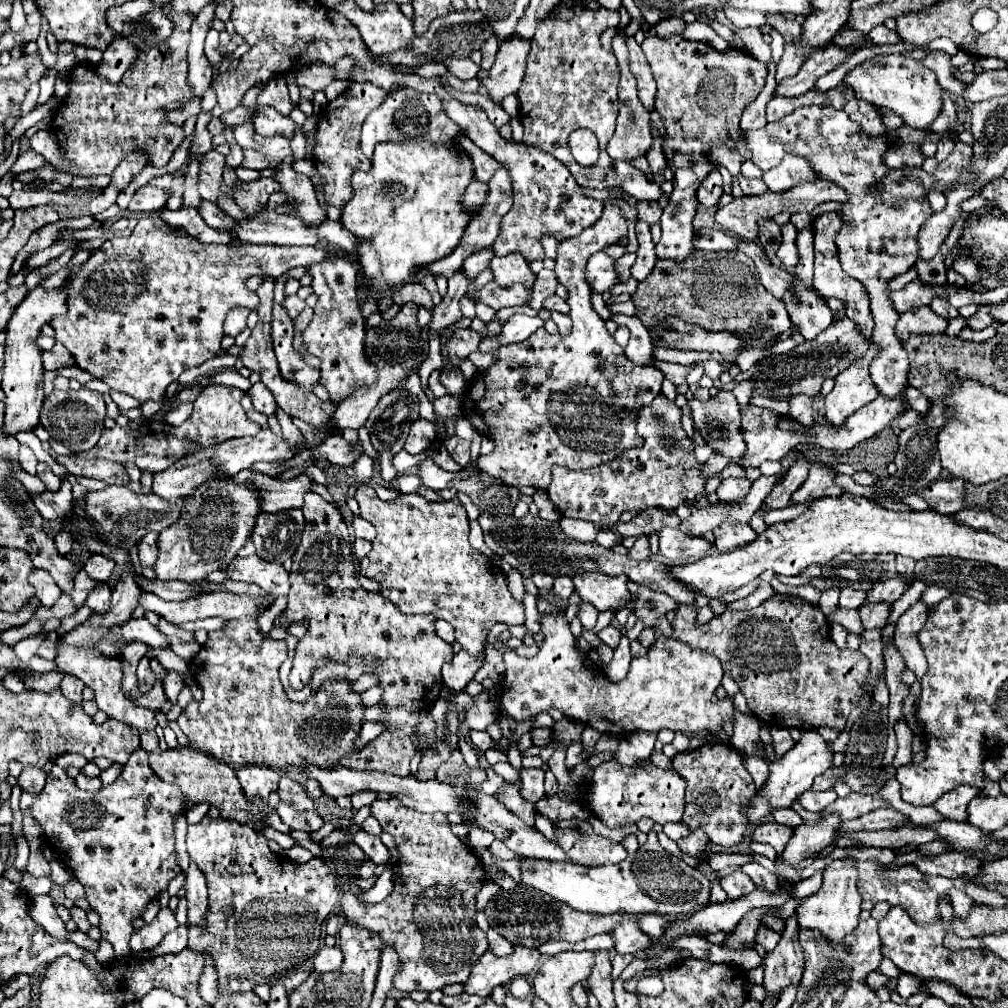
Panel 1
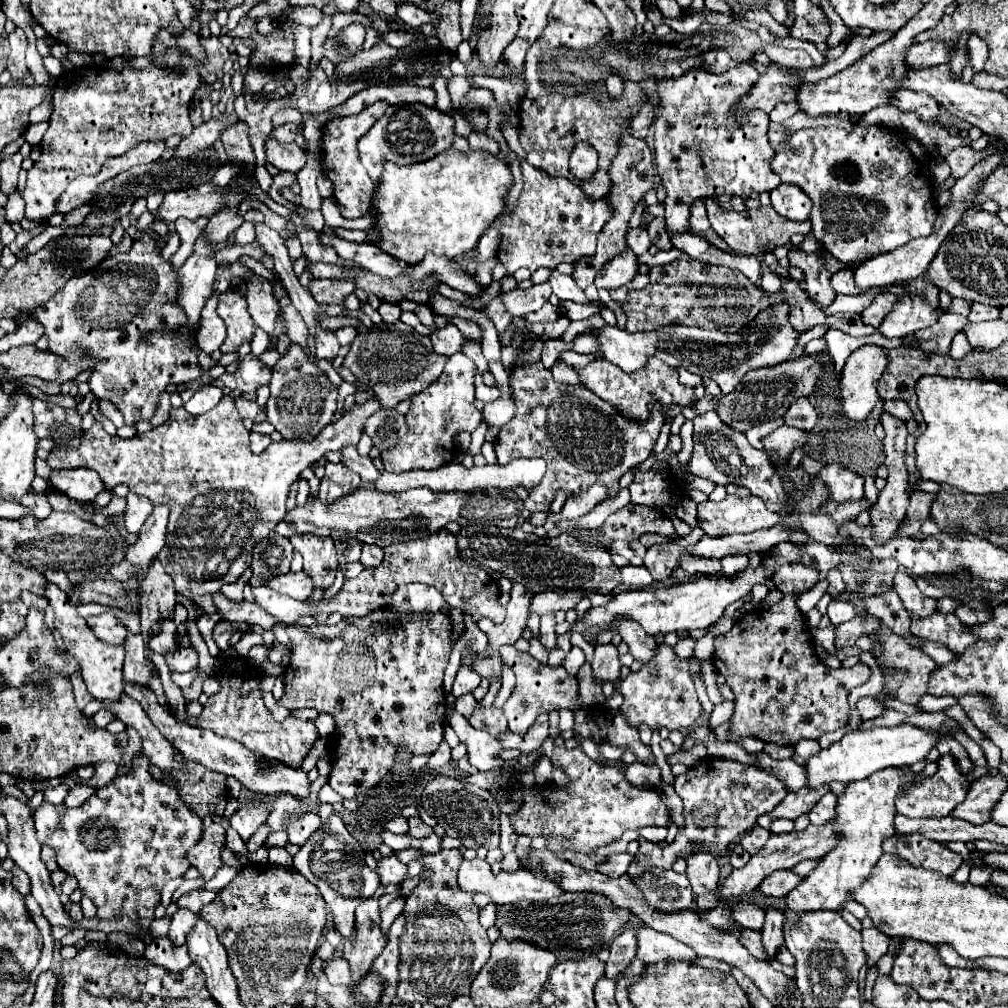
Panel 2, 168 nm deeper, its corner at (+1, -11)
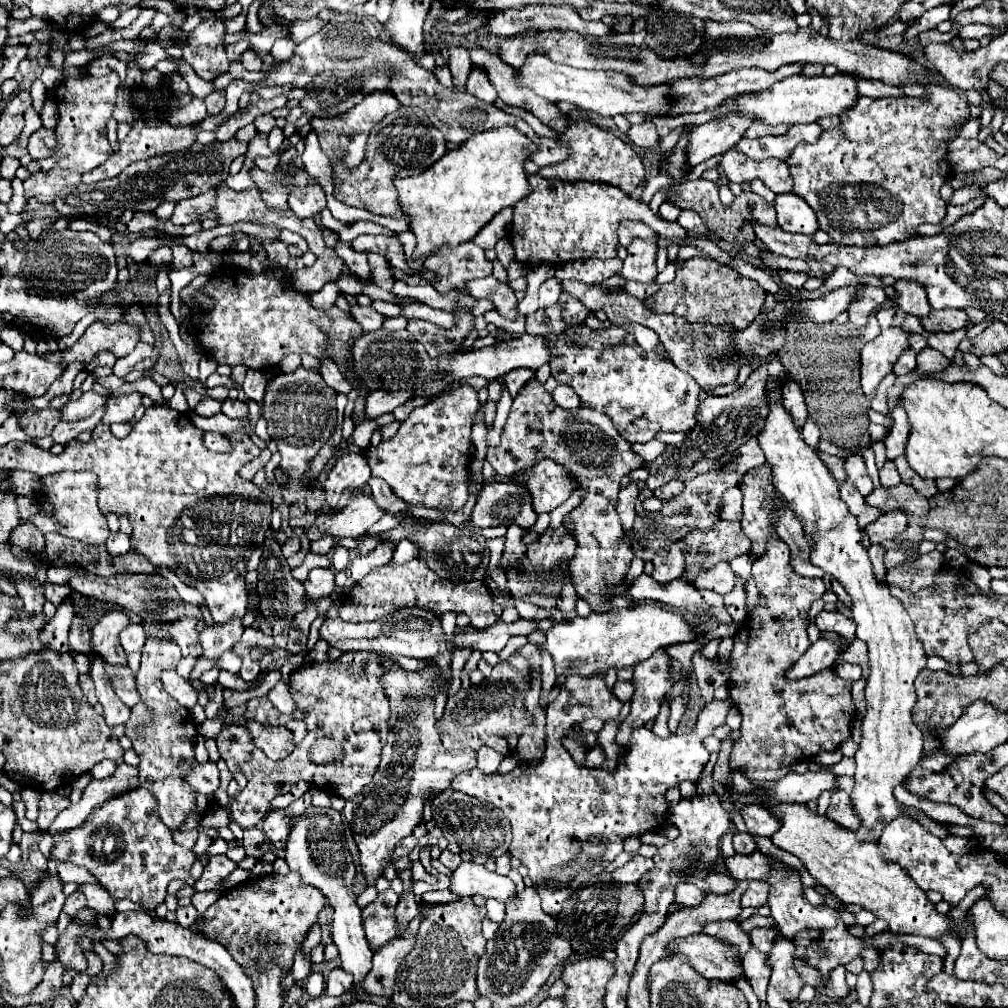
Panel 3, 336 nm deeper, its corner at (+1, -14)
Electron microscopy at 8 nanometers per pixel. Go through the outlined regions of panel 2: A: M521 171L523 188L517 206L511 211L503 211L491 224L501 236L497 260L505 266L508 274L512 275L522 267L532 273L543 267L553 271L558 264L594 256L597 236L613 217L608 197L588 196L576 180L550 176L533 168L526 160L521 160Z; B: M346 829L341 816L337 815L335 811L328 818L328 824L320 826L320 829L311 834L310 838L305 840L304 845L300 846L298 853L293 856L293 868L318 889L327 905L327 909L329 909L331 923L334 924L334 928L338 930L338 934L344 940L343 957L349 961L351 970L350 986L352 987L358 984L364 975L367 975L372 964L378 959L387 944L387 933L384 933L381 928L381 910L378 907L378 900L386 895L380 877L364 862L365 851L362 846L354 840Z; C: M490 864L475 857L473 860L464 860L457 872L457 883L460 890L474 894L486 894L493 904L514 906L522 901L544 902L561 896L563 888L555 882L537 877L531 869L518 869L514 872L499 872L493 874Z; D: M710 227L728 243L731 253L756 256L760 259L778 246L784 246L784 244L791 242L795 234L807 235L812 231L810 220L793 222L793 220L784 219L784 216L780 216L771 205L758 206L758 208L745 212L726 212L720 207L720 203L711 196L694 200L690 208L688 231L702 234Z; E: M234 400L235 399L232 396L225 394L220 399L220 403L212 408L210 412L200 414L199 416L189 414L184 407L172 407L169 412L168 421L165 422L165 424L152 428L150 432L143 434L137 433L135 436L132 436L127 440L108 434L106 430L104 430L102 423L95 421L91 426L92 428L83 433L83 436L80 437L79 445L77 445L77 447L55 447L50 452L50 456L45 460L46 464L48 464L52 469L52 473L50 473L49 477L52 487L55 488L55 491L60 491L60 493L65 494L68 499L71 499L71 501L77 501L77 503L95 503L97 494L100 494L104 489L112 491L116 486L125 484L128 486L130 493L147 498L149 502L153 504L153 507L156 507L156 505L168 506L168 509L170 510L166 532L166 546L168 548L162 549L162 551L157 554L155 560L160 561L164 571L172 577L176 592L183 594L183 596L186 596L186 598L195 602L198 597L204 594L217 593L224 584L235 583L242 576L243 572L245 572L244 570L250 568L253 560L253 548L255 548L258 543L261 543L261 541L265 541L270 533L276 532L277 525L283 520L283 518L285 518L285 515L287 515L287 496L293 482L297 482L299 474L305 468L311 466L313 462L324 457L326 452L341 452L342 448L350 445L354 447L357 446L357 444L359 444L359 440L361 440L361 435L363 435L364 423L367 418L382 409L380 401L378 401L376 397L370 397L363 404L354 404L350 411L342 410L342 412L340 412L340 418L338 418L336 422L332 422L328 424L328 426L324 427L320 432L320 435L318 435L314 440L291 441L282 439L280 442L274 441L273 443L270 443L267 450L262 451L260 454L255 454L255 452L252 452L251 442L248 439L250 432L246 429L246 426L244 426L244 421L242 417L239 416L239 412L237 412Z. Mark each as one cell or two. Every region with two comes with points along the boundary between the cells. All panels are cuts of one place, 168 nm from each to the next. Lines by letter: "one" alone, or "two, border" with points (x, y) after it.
A: one
B: two, border (380, 884), (373, 894), (354, 910), (355, 938), (344, 941)
C: one
D: two, border (702, 199), (705, 214), (711, 226)
E: two, border (52, 470), (81, 466), (90, 467), (99, 476), (105, 488)

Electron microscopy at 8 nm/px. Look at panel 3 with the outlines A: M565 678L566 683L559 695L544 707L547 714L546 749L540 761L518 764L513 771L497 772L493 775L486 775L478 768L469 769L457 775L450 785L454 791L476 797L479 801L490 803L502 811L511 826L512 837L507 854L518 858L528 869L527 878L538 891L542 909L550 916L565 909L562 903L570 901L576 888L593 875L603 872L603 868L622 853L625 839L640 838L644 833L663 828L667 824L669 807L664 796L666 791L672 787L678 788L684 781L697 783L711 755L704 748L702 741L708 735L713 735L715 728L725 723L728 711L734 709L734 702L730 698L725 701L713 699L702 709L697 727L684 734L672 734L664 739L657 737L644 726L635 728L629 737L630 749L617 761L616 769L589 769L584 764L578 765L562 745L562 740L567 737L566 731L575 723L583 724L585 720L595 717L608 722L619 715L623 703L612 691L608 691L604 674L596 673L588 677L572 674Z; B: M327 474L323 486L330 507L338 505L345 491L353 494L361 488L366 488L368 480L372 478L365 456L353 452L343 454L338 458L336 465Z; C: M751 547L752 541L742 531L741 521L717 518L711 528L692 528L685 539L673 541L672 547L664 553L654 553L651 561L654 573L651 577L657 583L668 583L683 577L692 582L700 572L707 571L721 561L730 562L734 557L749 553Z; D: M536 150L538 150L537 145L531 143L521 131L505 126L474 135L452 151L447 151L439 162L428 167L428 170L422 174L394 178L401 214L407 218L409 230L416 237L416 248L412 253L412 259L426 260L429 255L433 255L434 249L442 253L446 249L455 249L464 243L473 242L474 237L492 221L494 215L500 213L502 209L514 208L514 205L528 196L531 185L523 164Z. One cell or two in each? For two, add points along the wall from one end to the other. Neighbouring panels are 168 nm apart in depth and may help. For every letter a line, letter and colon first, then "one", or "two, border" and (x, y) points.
A: one
B: one
C: two, border (685, 539), (686, 570), (684, 576)
D: one

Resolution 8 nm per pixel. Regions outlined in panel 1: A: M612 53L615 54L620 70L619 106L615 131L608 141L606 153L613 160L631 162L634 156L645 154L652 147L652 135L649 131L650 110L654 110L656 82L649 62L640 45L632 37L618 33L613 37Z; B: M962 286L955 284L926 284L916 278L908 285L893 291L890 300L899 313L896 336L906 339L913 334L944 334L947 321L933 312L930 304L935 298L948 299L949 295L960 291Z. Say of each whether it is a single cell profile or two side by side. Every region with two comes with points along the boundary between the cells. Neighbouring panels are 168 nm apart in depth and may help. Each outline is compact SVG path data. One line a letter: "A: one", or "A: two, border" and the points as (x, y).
A: two, border (625, 37), (625, 45), (628, 52), (628, 69), (637, 85), (638, 99), (649, 110)
B: two, border (929, 306), (923, 304), (912, 307), (900, 314)

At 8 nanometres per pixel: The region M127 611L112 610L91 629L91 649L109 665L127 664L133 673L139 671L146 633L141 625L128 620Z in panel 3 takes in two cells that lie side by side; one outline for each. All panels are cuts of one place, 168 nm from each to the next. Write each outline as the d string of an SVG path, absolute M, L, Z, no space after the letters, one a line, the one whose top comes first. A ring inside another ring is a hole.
M112 610L95 623L91 629L91 649L95 654L102 656L109 665L127 664L124 648L119 641L119 633L131 622L128 620L127 611Z
M128 624L127 627L119 633L121 647L124 648L127 658L127 665L133 673L139 671L143 646L146 642L146 633L141 625Z

